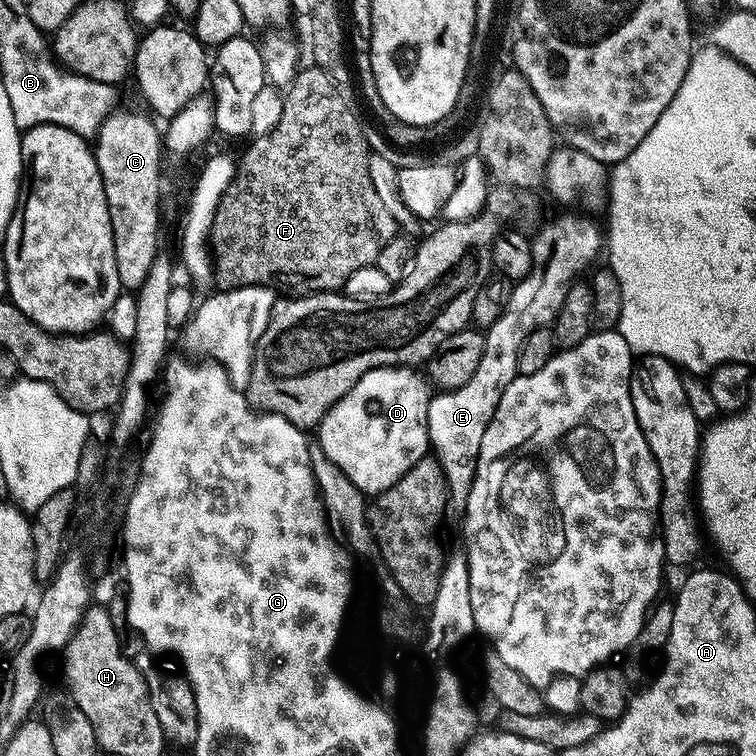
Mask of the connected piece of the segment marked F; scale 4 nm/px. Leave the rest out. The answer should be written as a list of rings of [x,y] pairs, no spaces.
[[[301,67],[288,85],[284,96],[284,109],[268,137],[260,136],[235,161],[236,175],[218,202],[213,225],[210,226],[208,242],[212,256],[212,275],[217,289],[230,288],[270,288],[281,290],[289,288],[292,294],[311,294],[313,292],[334,292],[343,289],[345,282],[354,274],[354,270],[373,267],[375,260],[382,253],[382,248],[398,234],[396,220],[388,209],[386,201],[380,197],[381,189],[371,181],[368,155],[368,140],[364,137],[364,128],[360,125],[361,117],[350,105],[342,100],[330,77],[320,68]]]

